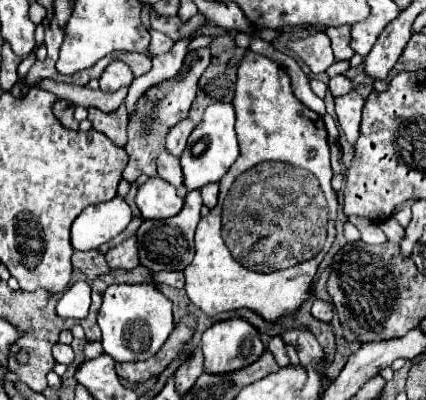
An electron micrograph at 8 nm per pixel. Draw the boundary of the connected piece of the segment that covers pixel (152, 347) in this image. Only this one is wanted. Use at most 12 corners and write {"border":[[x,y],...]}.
{"border":[[152,283],[110,285],[98,325],[114,361],[144,361],[174,329]]}

